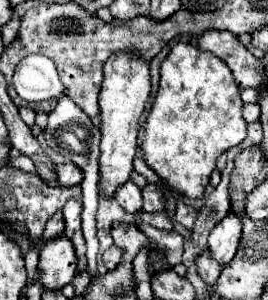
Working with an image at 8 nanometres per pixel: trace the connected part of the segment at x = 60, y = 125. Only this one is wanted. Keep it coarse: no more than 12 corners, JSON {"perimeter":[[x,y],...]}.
{"perimeter":[[69,98],[49,112],[45,140],[83,178],[87,270],[97,274],[99,130]]}

